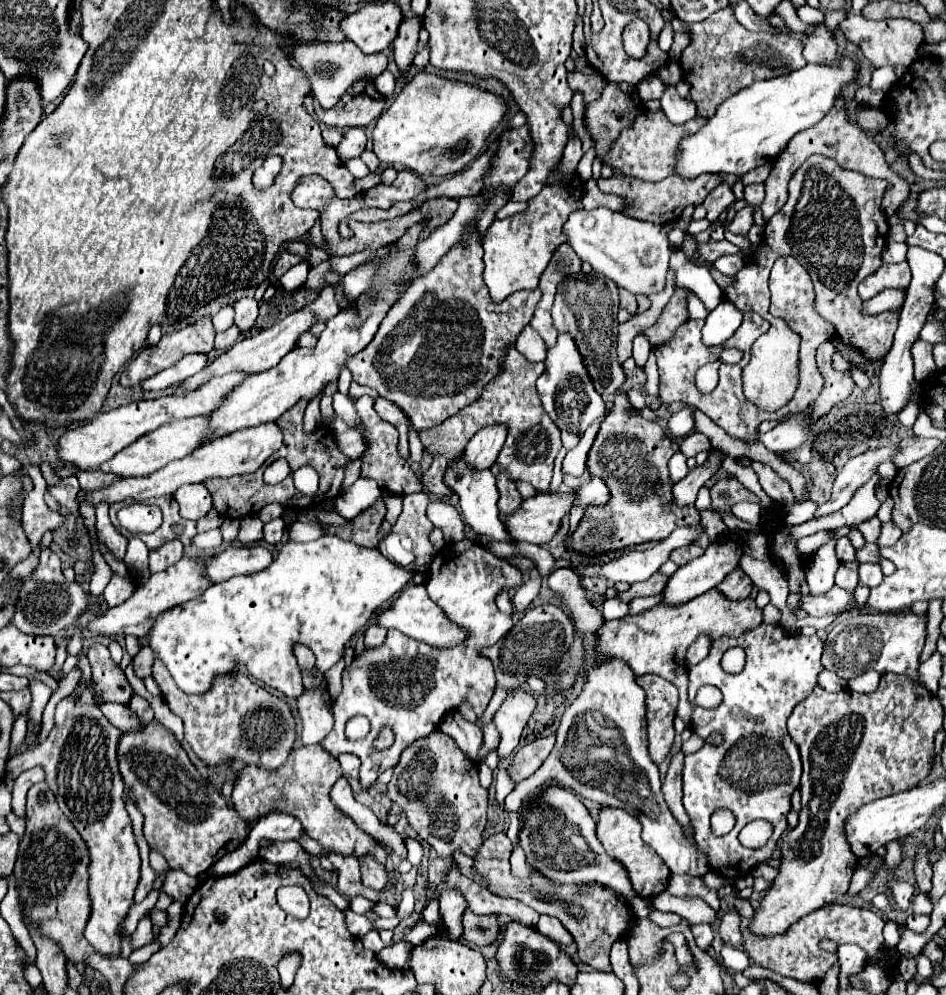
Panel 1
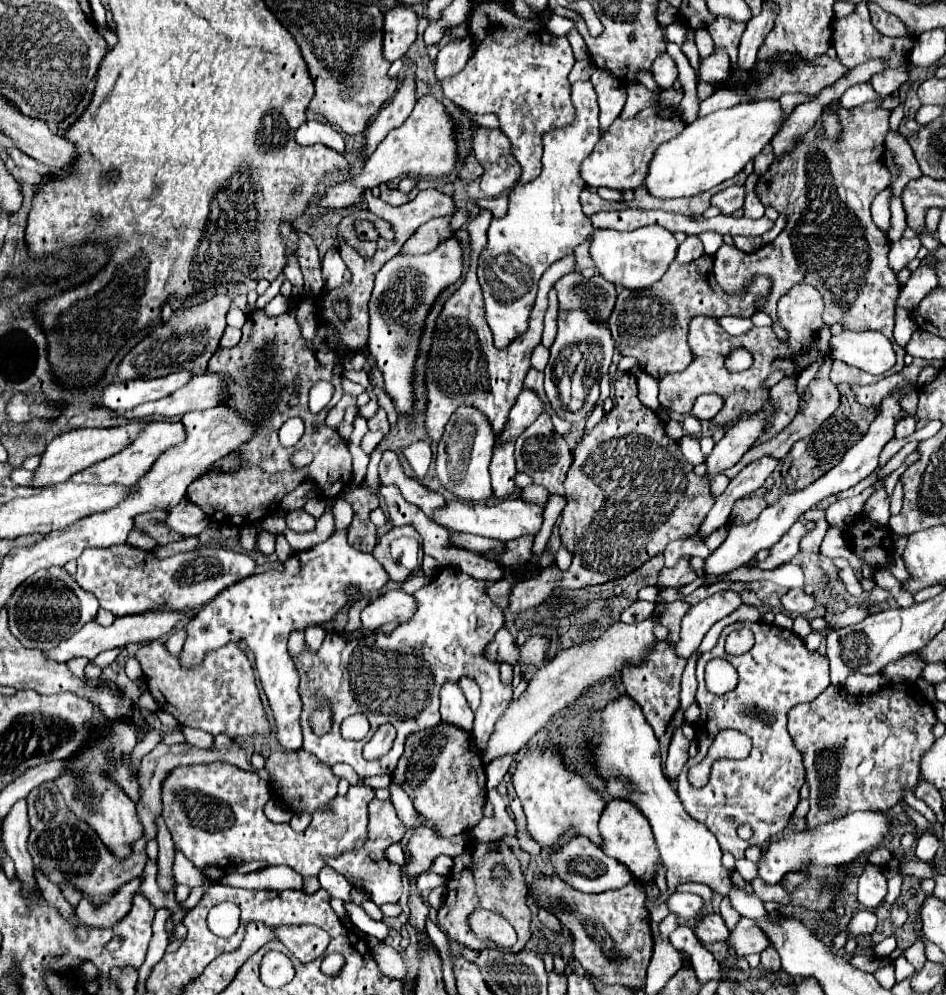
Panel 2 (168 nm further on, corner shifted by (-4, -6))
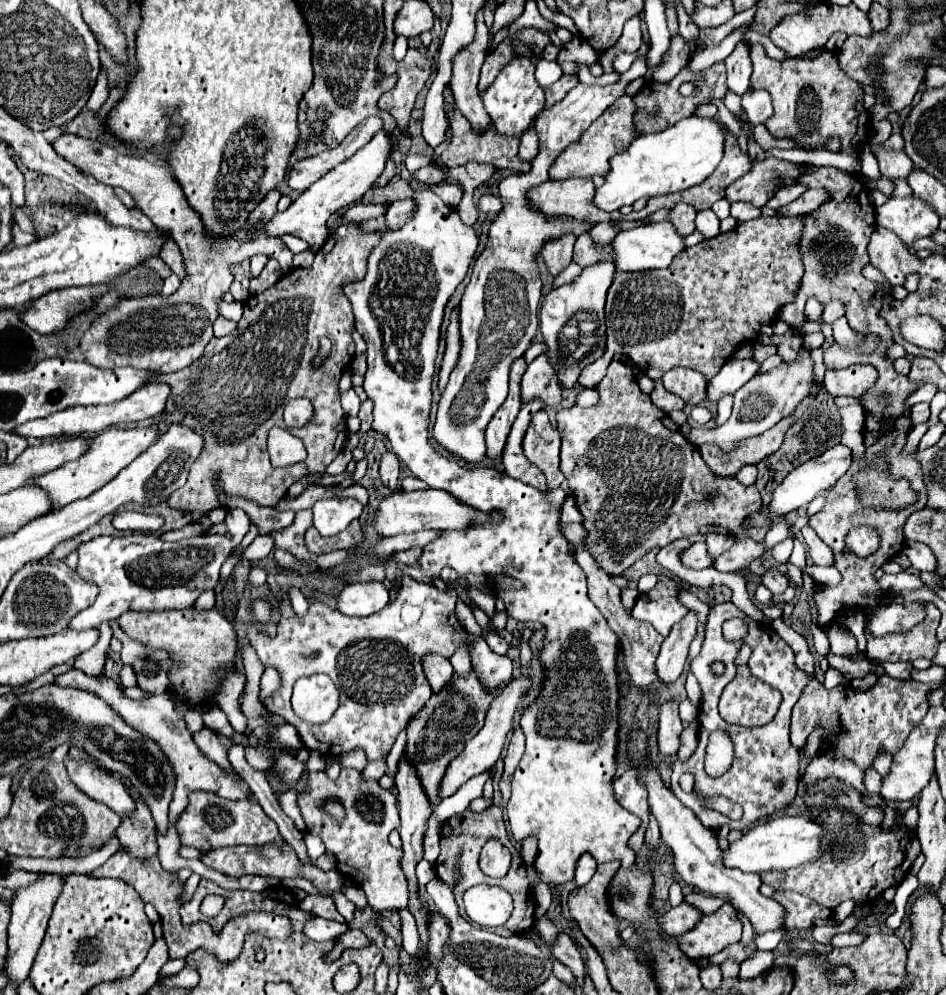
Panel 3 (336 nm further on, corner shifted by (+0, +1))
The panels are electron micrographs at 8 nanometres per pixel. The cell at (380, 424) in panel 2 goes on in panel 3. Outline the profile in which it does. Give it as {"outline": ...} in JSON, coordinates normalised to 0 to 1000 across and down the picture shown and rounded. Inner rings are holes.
{"outline":[[[390,401],[382,405],[379,421],[382,421],[382,435],[388,435],[392,431],[392,421],[394,421],[394,405]]]}

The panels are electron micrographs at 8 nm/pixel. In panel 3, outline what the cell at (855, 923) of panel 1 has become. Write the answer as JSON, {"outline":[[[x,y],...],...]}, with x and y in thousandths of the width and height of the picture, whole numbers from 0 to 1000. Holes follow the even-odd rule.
{"outline":[[[728,897],[728,899],[724,899],[724,906],[735,910],[735,912],[739,912],[743,918],[756,918],[766,908],[762,902],[743,899],[743,897]]]}

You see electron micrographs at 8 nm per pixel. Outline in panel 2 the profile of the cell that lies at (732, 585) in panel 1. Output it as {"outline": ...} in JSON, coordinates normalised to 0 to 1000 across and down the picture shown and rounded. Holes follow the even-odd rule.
{"outline":[[[773,593],[758,595],[747,603],[730,609],[720,623],[720,635],[718,645],[714,647],[714,657],[726,663],[743,645],[747,633],[768,617],[777,615],[781,609],[783,609],[781,595]]]}

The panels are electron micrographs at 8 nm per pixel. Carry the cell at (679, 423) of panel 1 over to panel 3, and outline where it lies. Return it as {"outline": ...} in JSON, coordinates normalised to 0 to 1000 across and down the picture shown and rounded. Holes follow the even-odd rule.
{"outline":[[[796,361],[768,363],[762,373],[747,385],[747,403],[758,405],[764,397],[775,397],[798,377],[800,371],[802,365]]]}

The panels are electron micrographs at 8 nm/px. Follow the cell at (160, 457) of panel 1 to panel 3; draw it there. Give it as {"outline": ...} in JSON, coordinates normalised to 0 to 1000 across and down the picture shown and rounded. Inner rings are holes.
{"outline":[[[158,427],[158,429],[143,429],[143,431],[113,431],[109,435],[105,435],[103,439],[98,439],[94,453],[84,459],[81,463],[73,463],[69,467],[64,467],[62,471],[43,477],[41,481],[33,481],[33,485],[29,487],[41,487],[48,493],[52,493],[56,497],[56,506],[58,512],[96,497],[98,493],[107,491],[111,485],[115,485],[130,469],[134,469],[141,461],[145,461],[151,453],[158,451],[158,447],[162,447],[168,441],[168,431],[166,427]]]}

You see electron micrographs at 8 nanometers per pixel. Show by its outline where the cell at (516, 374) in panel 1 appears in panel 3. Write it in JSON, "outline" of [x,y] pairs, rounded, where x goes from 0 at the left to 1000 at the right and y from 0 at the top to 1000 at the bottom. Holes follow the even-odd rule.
{"outline":[[[570,413],[563,417],[559,431],[553,439],[553,455],[563,467],[568,467],[574,473],[578,481],[578,491],[593,489],[595,485],[595,475],[591,473],[593,437],[587,429],[582,429],[578,415]]]}

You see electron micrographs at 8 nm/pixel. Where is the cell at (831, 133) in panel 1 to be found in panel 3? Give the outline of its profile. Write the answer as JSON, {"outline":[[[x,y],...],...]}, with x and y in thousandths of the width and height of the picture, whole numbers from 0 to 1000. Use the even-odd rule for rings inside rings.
{"outline":[[[854,190],[832,208],[826,208],[821,212],[821,218],[840,218],[840,216],[855,214],[871,204],[872,200],[874,195],[869,190]]]}

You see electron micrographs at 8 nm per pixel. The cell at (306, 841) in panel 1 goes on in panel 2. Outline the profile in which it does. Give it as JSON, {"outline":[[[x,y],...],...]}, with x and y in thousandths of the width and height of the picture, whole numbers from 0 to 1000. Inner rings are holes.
{"outline":[[[240,766],[189,770],[172,786],[172,822],[183,840],[185,850],[210,874],[215,874],[221,868],[229,872],[242,872],[246,870],[246,866],[280,864],[289,870],[301,868],[318,880],[335,880],[337,874],[344,870],[346,860],[358,860],[365,854],[382,852],[388,844],[388,808],[396,802],[396,794],[388,788],[369,790],[369,796],[365,800],[354,800],[341,814],[331,818],[331,824],[322,836],[312,836],[305,828],[291,828],[280,822],[278,810],[286,800],[289,798],[282,784]]]}

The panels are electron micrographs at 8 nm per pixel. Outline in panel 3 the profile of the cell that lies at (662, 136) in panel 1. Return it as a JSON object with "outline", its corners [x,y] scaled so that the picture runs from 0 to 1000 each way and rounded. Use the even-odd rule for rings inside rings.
{"outline":[[[654,97],[642,112],[616,134],[616,140],[608,144],[608,148],[599,148],[591,160],[587,160],[587,168],[582,168],[582,180],[601,180],[601,178],[629,178],[635,176],[640,178],[644,174],[644,160],[648,156],[659,154],[669,140],[678,138],[678,134],[671,128],[671,114],[673,106],[669,99]]]}

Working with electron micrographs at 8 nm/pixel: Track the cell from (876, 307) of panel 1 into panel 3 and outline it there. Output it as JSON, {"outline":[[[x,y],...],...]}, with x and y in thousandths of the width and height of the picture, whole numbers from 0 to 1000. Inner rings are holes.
{"outline":[[[929,150],[927,152],[927,162],[929,162],[929,170],[931,176],[938,178],[940,182],[948,182],[948,180],[959,180],[959,176],[963,176],[967,172],[967,166],[963,164],[963,160],[957,156],[957,152],[938,152],[938,150]]]}

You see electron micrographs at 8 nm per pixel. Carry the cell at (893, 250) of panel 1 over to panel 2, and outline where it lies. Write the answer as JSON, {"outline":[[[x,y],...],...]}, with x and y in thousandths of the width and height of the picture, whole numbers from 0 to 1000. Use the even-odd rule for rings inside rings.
{"outline":[[[965,237],[965,239],[950,239],[948,243],[942,245],[940,267],[942,267],[946,273],[955,271],[957,265],[963,263],[963,261],[969,257],[969,253],[971,253],[974,247],[976,247],[976,245],[974,245],[971,237]]]}

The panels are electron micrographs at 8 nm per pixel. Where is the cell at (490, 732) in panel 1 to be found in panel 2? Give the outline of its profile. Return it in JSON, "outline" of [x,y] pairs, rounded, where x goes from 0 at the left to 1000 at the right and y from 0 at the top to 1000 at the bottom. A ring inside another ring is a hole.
{"outline":[[[468,571],[451,589],[437,595],[437,601],[441,605],[441,613],[439,613],[434,625],[422,627],[413,637],[392,635],[388,639],[377,639],[377,643],[367,643],[365,639],[360,639],[356,635],[346,635],[337,653],[327,653],[322,649],[316,659],[308,659],[312,665],[312,671],[316,675],[316,699],[320,706],[318,720],[322,720],[322,726],[318,726],[320,728],[320,754],[333,758],[339,766],[344,766],[348,770],[365,766],[365,768],[373,770],[373,774],[382,782],[399,780],[399,778],[415,778],[420,764],[426,758],[428,740],[443,736],[443,734],[449,734],[449,732],[456,732],[456,730],[462,730],[466,726],[466,718],[464,718],[464,691],[466,691],[466,687],[473,683],[483,685],[487,679],[496,679],[508,691],[508,708],[502,716],[502,734],[500,736],[502,736],[502,746],[504,746],[506,754],[513,754],[523,726],[530,722],[530,718],[534,716],[534,712],[542,699],[540,687],[530,685],[529,667],[513,661],[513,649],[521,643],[523,635],[527,631],[532,631],[532,615],[513,597],[513,585],[511,583],[502,583],[483,571]],[[335,702],[346,702],[352,706],[352,732],[344,740],[333,740],[327,726],[325,726],[331,712],[333,712]],[[377,716],[390,724],[392,732],[384,744],[377,744],[377,746],[365,744],[360,740],[360,734],[358,734],[360,726],[363,726],[363,722],[377,718]],[[403,728],[415,728],[418,730],[420,742],[415,746],[415,752],[413,752],[413,756],[403,760],[407,764],[403,764],[403,762],[401,764],[386,764],[384,762],[384,750],[396,738],[396,734]]]}

